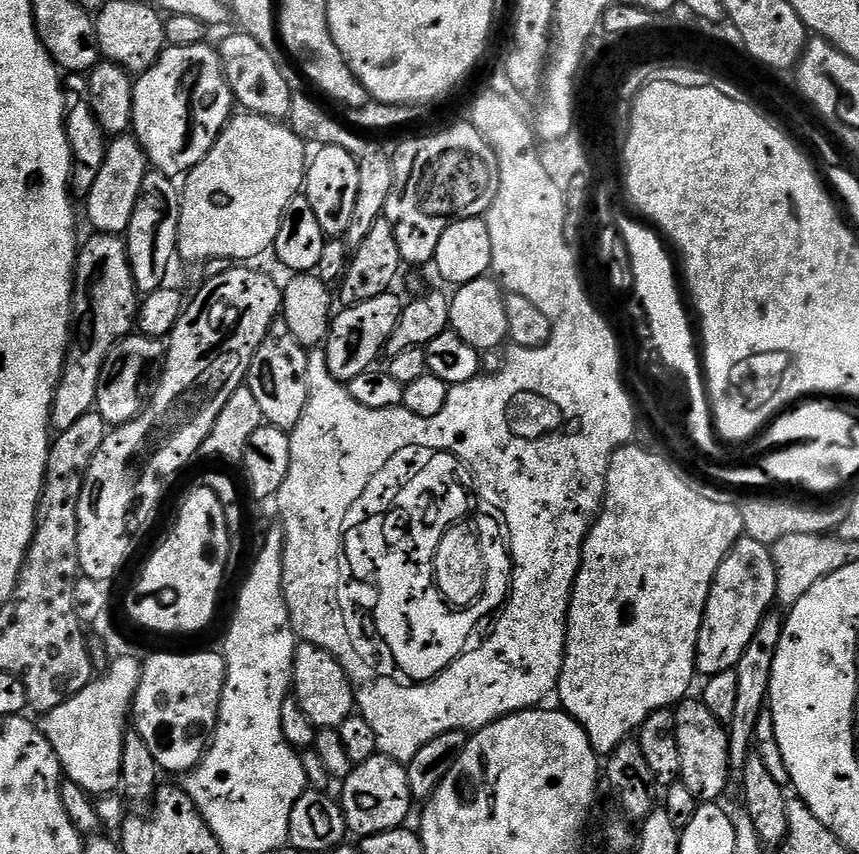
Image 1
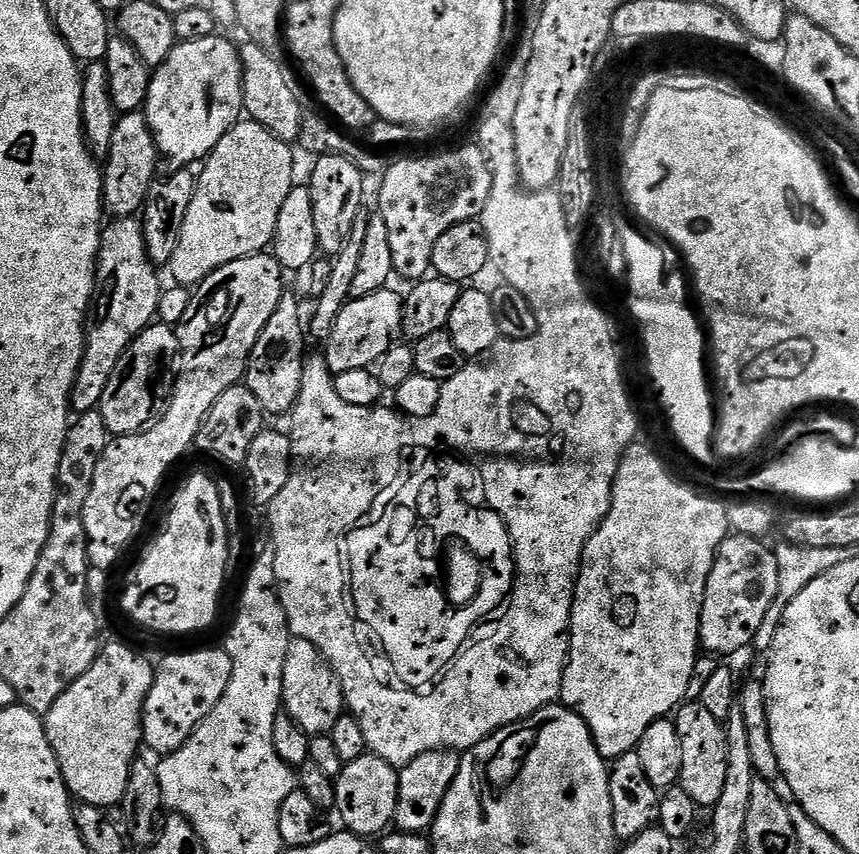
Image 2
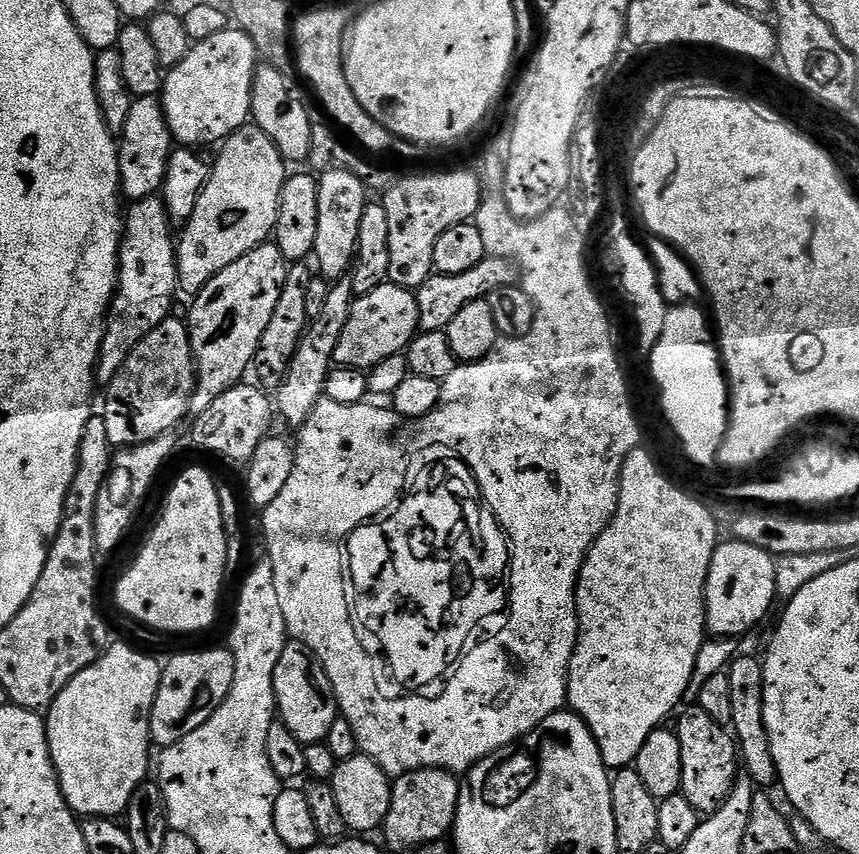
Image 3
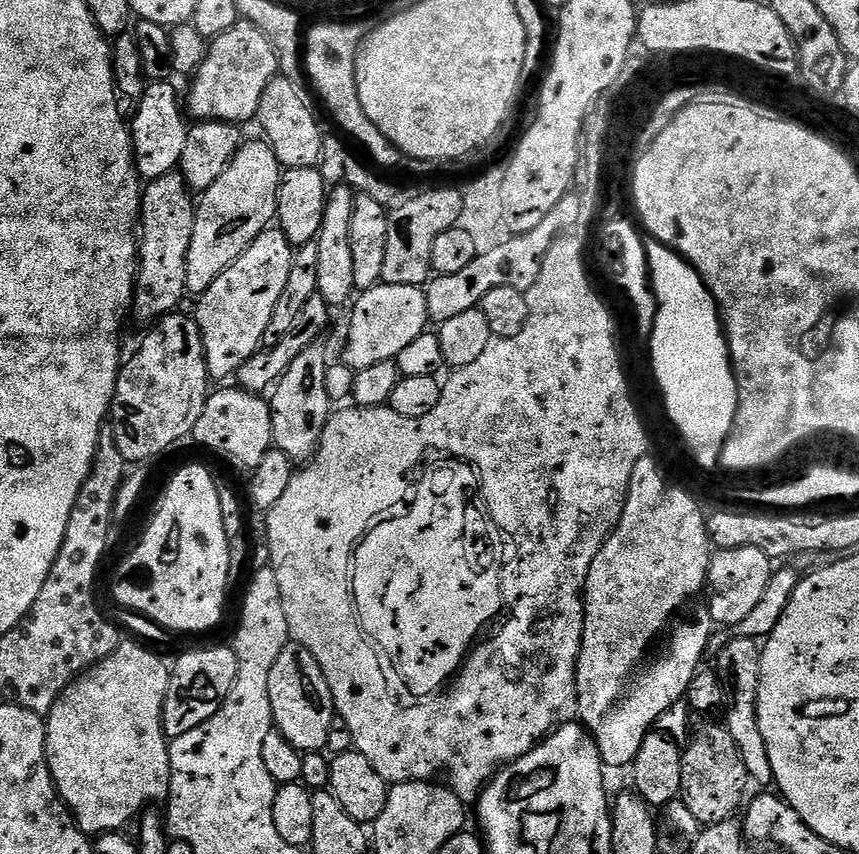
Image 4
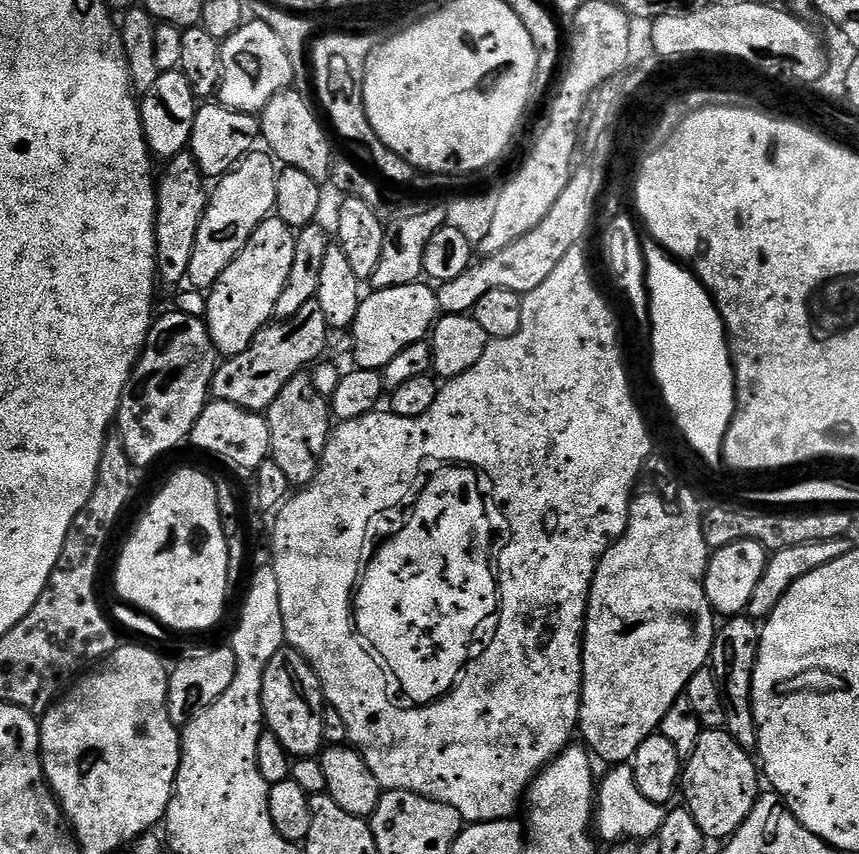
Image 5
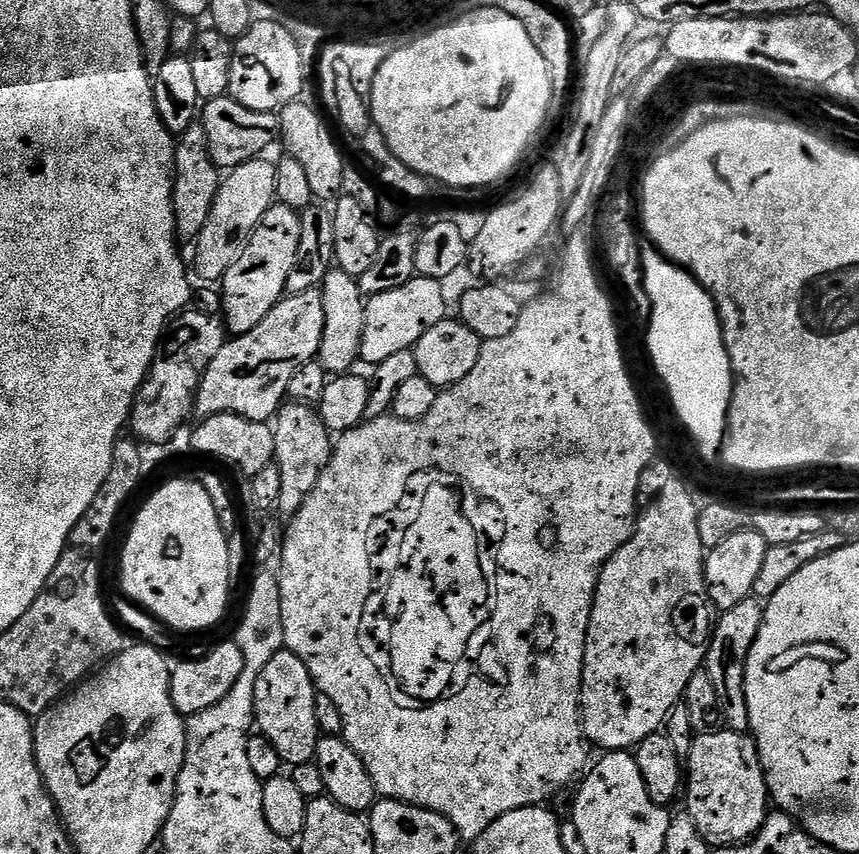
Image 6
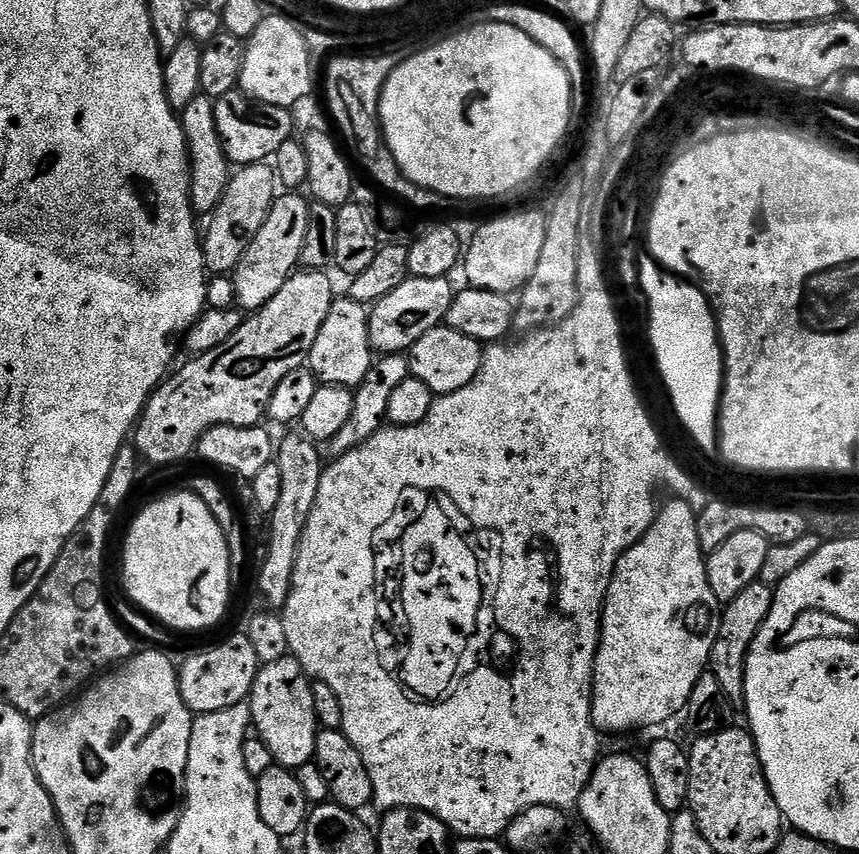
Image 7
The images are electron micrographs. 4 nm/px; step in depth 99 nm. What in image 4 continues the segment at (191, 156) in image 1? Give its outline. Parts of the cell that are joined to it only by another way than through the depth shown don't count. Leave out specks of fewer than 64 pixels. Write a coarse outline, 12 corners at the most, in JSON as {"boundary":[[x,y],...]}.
{"boundary":[[246,19],[208,45],[186,112],[256,120],[278,74],[272,43]]}

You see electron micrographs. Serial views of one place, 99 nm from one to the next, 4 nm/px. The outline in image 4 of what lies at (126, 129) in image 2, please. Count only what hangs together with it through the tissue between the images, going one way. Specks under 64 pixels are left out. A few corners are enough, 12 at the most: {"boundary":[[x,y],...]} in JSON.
{"boundary":[[172,82],[130,116],[141,181],[179,169],[189,127]]}

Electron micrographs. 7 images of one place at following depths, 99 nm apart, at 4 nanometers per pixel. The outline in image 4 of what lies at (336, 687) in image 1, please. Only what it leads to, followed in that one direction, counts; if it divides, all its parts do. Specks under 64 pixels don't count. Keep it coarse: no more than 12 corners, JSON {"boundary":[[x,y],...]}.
{"boundary":[[306,646],[270,670],[275,731],[301,754],[324,752],[336,703]]}

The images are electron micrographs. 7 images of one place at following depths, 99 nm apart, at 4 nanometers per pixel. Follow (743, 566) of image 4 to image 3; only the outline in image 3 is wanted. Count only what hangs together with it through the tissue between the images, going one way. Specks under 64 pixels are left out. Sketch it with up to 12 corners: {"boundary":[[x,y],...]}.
{"boundary":[[717,543],[704,587],[713,637],[741,638],[778,600],[771,552]]}

